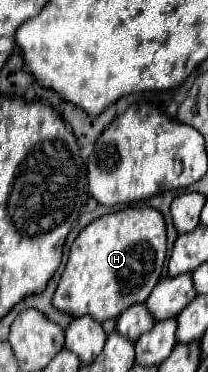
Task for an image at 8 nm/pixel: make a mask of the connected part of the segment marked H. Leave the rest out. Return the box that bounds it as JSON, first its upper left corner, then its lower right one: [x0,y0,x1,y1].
[54,208,166,322]

